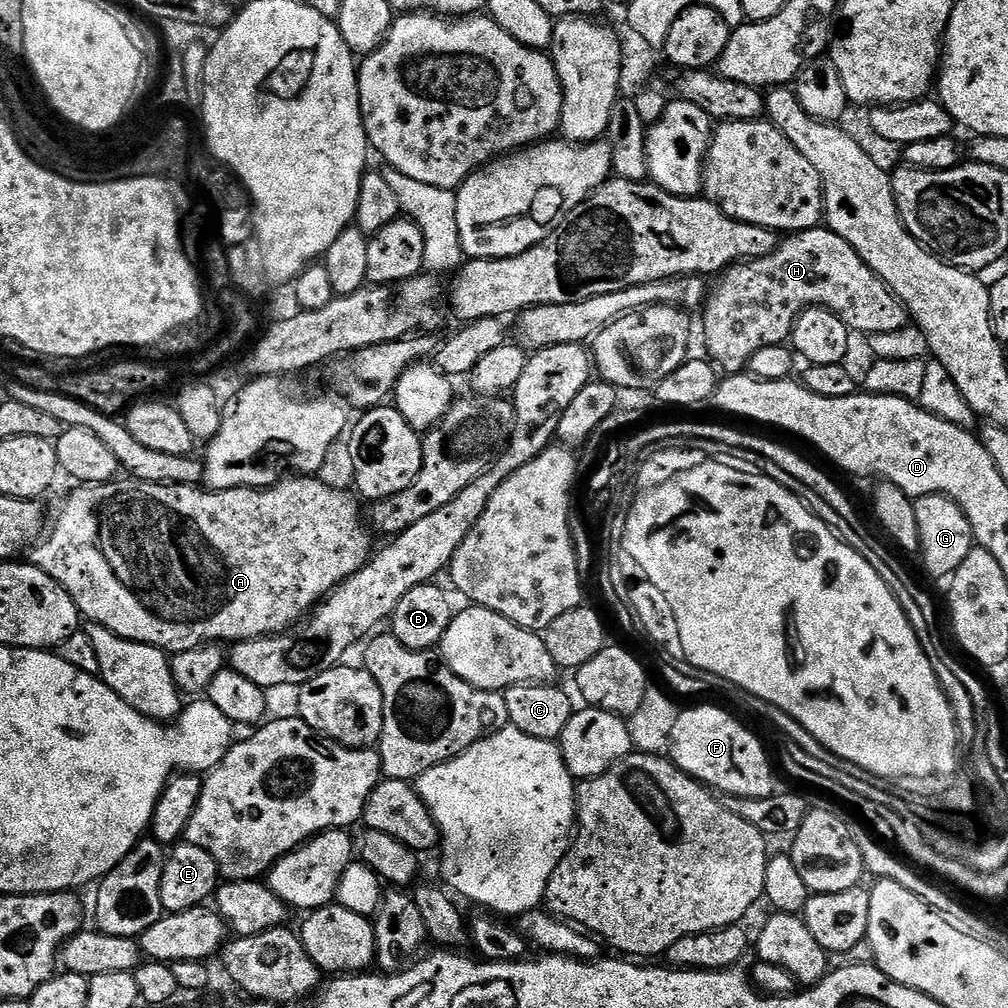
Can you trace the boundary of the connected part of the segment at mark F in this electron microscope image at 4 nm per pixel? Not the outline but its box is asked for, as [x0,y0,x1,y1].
[667,704,778,800]

